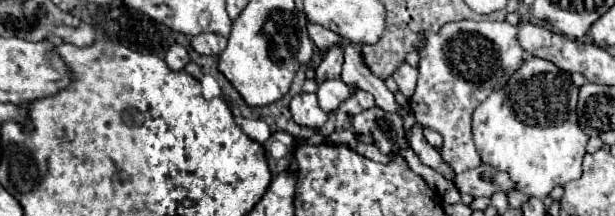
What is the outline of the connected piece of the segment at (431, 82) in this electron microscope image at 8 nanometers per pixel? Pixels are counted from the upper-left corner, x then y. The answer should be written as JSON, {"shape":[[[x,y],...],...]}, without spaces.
{"shape":[[[452,21],[438,33],[422,31],[416,51],[420,53],[418,85],[410,99],[416,121],[444,137],[442,157],[456,173],[478,167],[482,159],[472,137],[472,113],[490,93],[502,89],[524,63],[516,27],[506,21]]]}

